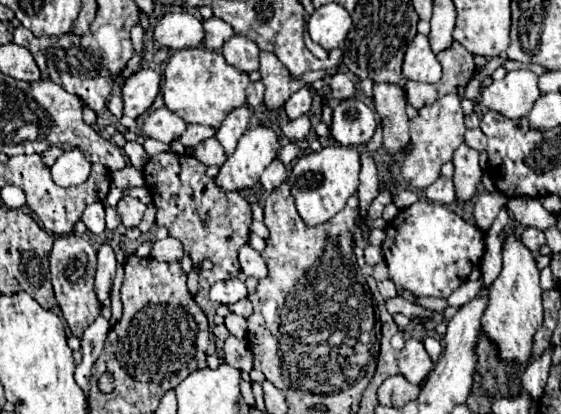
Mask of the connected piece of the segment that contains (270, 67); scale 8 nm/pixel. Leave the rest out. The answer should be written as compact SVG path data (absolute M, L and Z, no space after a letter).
M260 52L260 74L266 86L264 104L268 110L278 110L296 90L328 76L326 70L318 70L304 74L300 80L292 80L292 76L288 76L288 70L280 64L276 56L272 56L272 52Z

